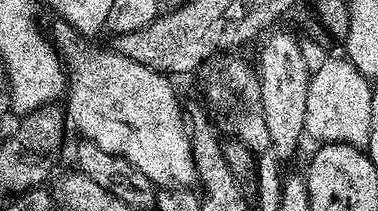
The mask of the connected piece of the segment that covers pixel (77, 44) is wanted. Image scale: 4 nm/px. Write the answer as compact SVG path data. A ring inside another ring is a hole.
M56 19L54 23L50 35L57 41L66 71L69 73L69 83L65 88L65 112L70 123L71 120L75 123L76 130L80 132L78 135L89 142L97 142L101 150L117 154L117 158L125 158L129 166L137 166L137 170L141 170L141 174L145 174L145 178L149 178L152 184L160 189L191 188L197 177L189 120L185 115L185 108L183 112L182 106L179 105L179 96L170 84L172 81L164 73L141 62L133 62L133 58L125 58L106 47L90 48L87 45L90 43L80 36L77 30L73 30L73 26L61 19Z

